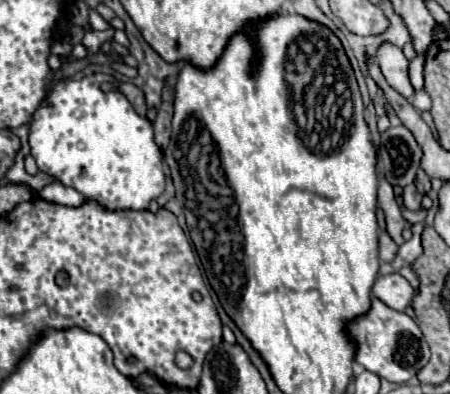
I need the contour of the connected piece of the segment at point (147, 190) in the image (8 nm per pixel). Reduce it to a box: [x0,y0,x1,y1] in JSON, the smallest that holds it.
[29,75,165,209]

